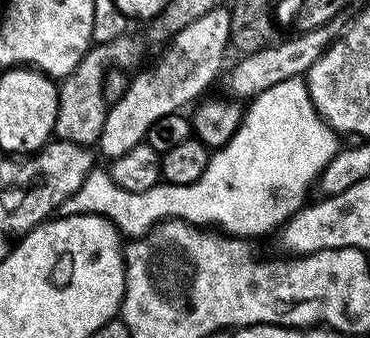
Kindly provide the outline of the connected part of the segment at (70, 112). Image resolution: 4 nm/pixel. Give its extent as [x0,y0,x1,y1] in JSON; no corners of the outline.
[54,38,144,148]

